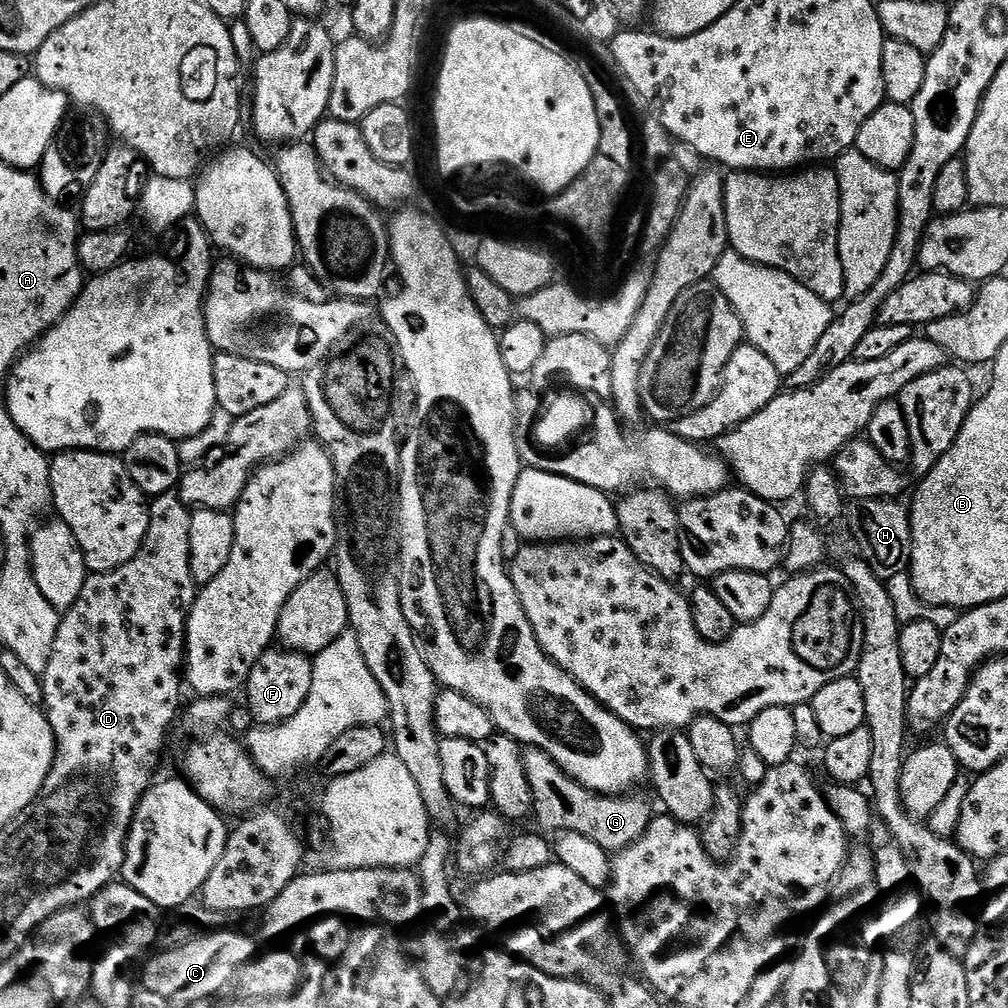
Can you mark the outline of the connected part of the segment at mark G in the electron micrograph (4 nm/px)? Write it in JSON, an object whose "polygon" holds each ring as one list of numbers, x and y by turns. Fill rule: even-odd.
{"polygon":[[528,746,523,749,523,754,532,795,532,816,545,828,545,833,586,834,586,838,598,842,598,846,605,848,609,854,615,854,636,842,650,826,654,811,642,797,591,792,566,775,554,762,554,758,546,754,546,750]]}

